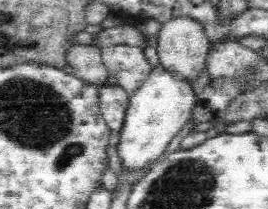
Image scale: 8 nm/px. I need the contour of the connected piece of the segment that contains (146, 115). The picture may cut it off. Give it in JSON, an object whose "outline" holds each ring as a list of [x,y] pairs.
{"outline":[[[158,64],[157,66],[154,66],[152,68],[150,75],[142,82],[142,85],[134,92],[134,95],[129,96],[128,109],[126,109],[124,125],[120,131],[119,144],[116,147],[116,149],[118,150],[118,156],[121,159],[121,163],[123,163],[123,165],[125,166],[125,173],[123,176],[120,176],[118,178],[119,186],[117,187],[116,191],[112,191],[112,193],[118,192],[121,189],[120,187],[122,187],[122,181],[124,181],[124,179],[125,187],[128,186],[128,184],[126,183],[126,178],[128,179],[128,177],[130,177],[132,173],[136,173],[137,176],[138,172],[140,172],[141,169],[144,169],[144,167],[145,169],[147,169],[150,164],[153,165],[153,163],[158,159],[158,157],[160,157],[164,153],[171,139],[179,132],[179,130],[186,123],[186,121],[188,121],[188,119],[191,119],[191,113],[193,112],[195,105],[196,95],[194,94],[194,89],[192,88],[192,84],[190,83],[190,81],[184,78],[180,78],[176,76],[176,74],[172,74],[172,72],[164,69],[164,67],[162,67],[162,64]]]}

